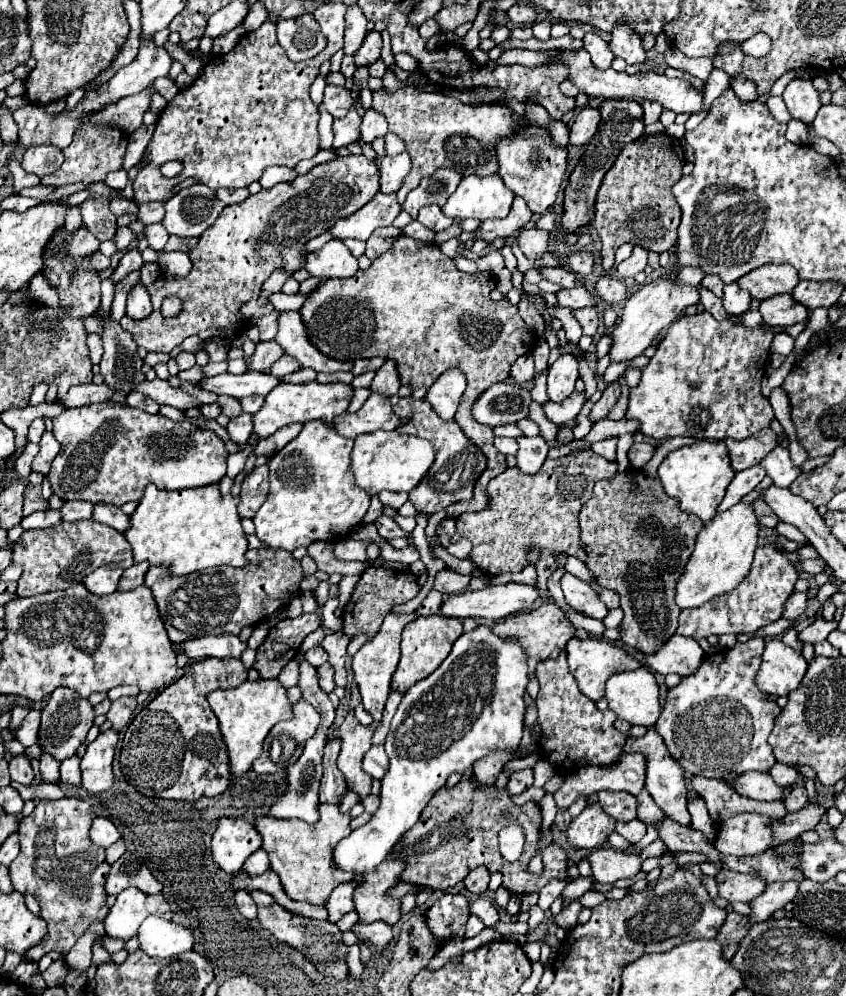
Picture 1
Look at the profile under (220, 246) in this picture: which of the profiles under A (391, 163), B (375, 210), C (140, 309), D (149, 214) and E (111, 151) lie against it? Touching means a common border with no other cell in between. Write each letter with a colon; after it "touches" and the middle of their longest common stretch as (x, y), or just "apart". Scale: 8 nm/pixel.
A: touches (379, 176)
B: touches (355, 212)
C: touches (150, 304)
D: apart
E: apart

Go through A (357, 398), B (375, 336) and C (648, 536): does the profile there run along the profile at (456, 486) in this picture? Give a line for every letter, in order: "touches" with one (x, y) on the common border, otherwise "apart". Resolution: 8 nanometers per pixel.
A: apart
B: touches (481, 472)
C: apart

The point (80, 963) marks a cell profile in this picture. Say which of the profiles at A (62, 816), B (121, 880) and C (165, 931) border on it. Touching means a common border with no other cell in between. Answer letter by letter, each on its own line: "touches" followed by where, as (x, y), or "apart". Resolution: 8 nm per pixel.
A: touches (81, 936)
B: apart
C: apart

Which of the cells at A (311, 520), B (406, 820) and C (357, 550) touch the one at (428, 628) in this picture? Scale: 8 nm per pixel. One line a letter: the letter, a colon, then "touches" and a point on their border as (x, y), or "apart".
A: apart
B: touches (437, 666)
C: apart

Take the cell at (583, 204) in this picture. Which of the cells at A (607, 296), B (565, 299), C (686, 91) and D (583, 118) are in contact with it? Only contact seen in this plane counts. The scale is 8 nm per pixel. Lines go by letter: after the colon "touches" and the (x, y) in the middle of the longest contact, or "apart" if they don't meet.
A: apart
B: apart
C: touches (623, 99)
D: touches (597, 127)

